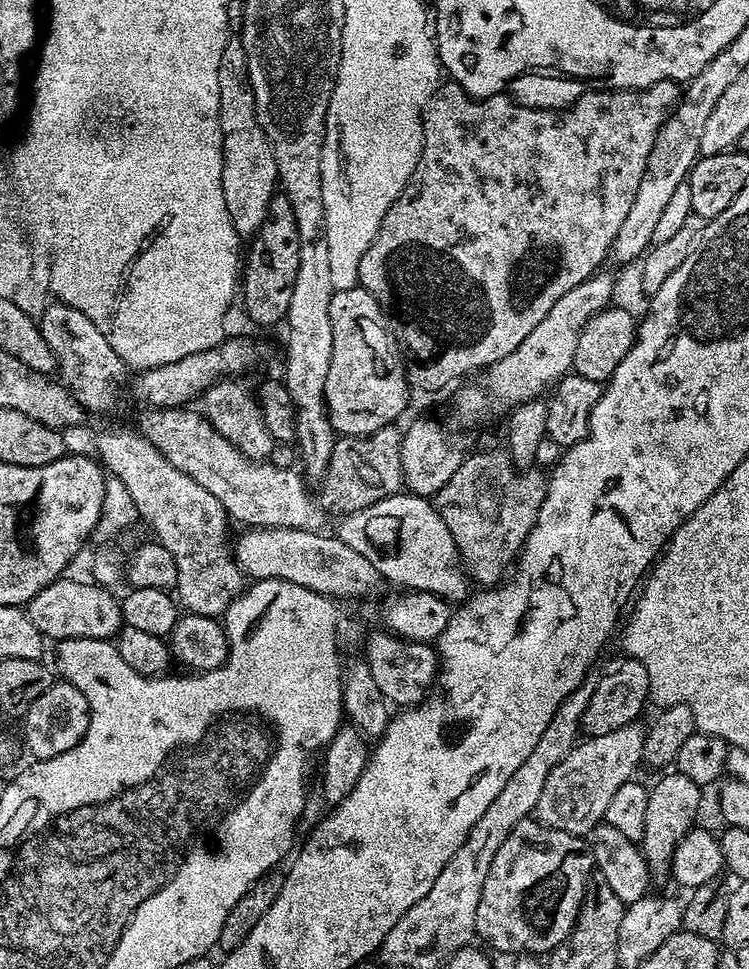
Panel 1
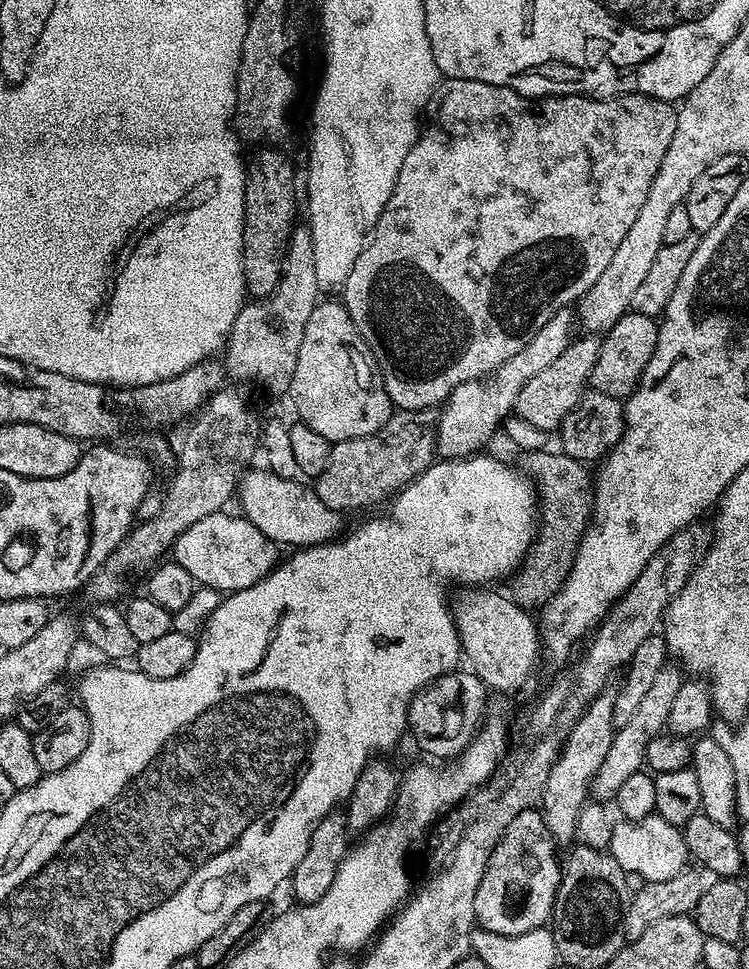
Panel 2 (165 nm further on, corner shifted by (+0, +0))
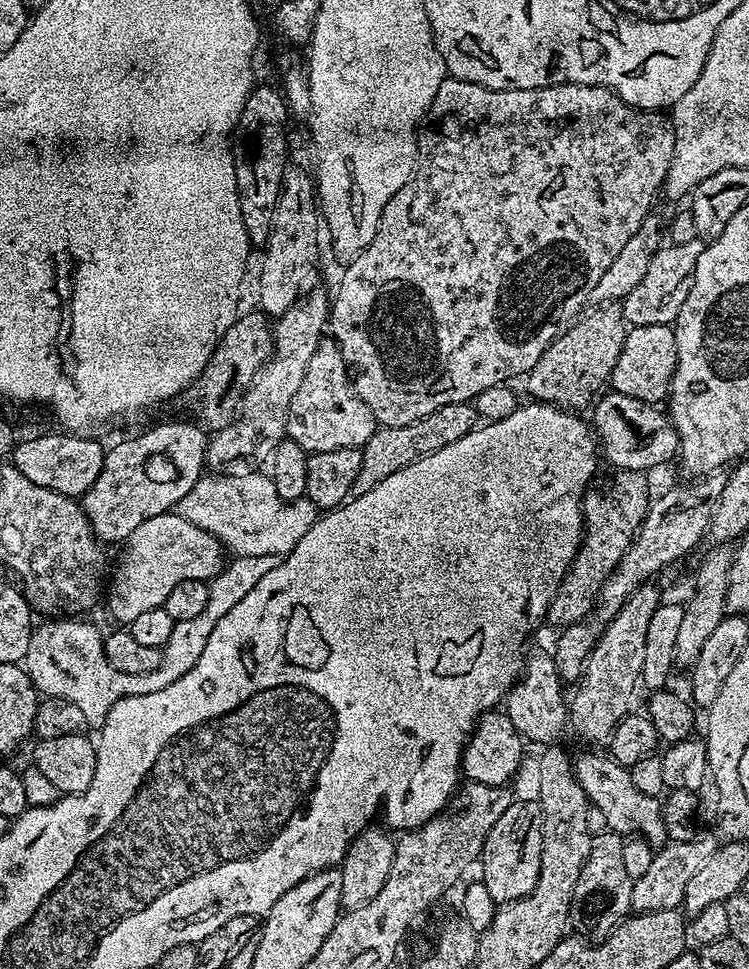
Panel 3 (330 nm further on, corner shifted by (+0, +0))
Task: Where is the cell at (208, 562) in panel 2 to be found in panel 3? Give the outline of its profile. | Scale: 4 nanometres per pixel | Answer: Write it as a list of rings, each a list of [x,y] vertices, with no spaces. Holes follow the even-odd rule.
[[[174,511],[163,512],[154,518],[146,518],[146,522],[142,522],[142,526],[138,526],[138,530],[134,530],[134,534],[128,536],[123,548],[124,557],[121,558],[116,573],[113,576],[111,573],[110,583],[106,588],[108,612],[120,623],[117,624],[120,626],[127,626],[130,622],[134,622],[134,618],[139,618],[145,610],[164,607],[166,598],[170,598],[170,590],[174,590],[178,582],[211,581],[226,563],[226,552],[221,543],[206,530],[199,529],[193,523],[180,518]]]

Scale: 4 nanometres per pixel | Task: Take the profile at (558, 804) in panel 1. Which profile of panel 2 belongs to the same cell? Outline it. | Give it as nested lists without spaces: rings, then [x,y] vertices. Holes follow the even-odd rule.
[[[665,666],[662,670],[658,670],[658,678],[654,678],[654,686],[650,686],[649,692],[642,698],[642,706],[638,706],[638,710],[634,710],[634,718],[630,718],[630,722],[617,727],[610,742],[610,750],[606,754],[598,774],[592,779],[590,792],[597,801],[615,801],[622,782],[626,782],[626,778],[630,778],[630,774],[641,771],[645,767],[651,740],[668,728],[670,706],[686,679],[685,673],[679,667],[676,667],[677,669],[672,667]]]

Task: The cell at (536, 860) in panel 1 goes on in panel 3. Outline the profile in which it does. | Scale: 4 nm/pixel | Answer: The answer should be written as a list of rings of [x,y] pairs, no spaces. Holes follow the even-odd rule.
[[[513,802],[504,811],[502,818],[498,818],[498,822],[490,826],[484,849],[480,851],[479,868],[484,875],[482,883],[486,894],[490,894],[490,898],[497,905],[520,900],[534,890],[540,880],[540,826],[535,803]]]

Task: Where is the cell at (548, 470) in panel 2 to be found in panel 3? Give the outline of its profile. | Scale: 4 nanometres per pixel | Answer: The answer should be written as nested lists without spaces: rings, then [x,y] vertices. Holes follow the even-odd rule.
[[[616,470],[605,480],[597,479],[585,491],[584,531],[580,550],[568,567],[564,581],[558,586],[556,597],[548,606],[547,623],[552,623],[556,630],[569,628],[572,624],[582,622],[592,611],[596,596],[602,590],[606,578],[610,576],[622,554],[632,544],[632,537],[642,526],[648,513],[650,495],[648,496],[648,476],[642,472]]]

